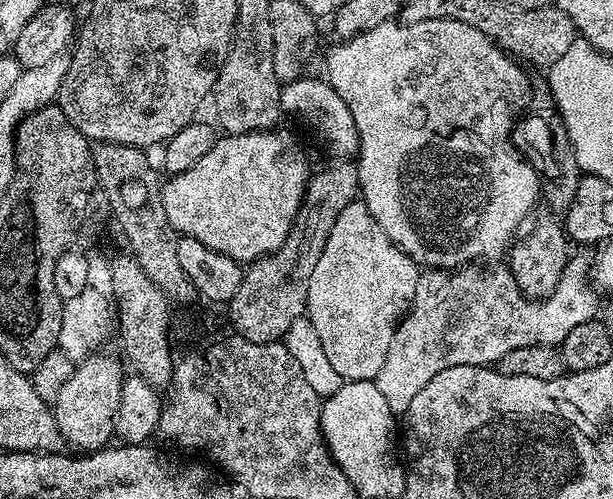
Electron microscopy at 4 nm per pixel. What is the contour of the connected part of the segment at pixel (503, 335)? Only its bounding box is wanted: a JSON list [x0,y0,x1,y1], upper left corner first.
[373,257,597,416]

